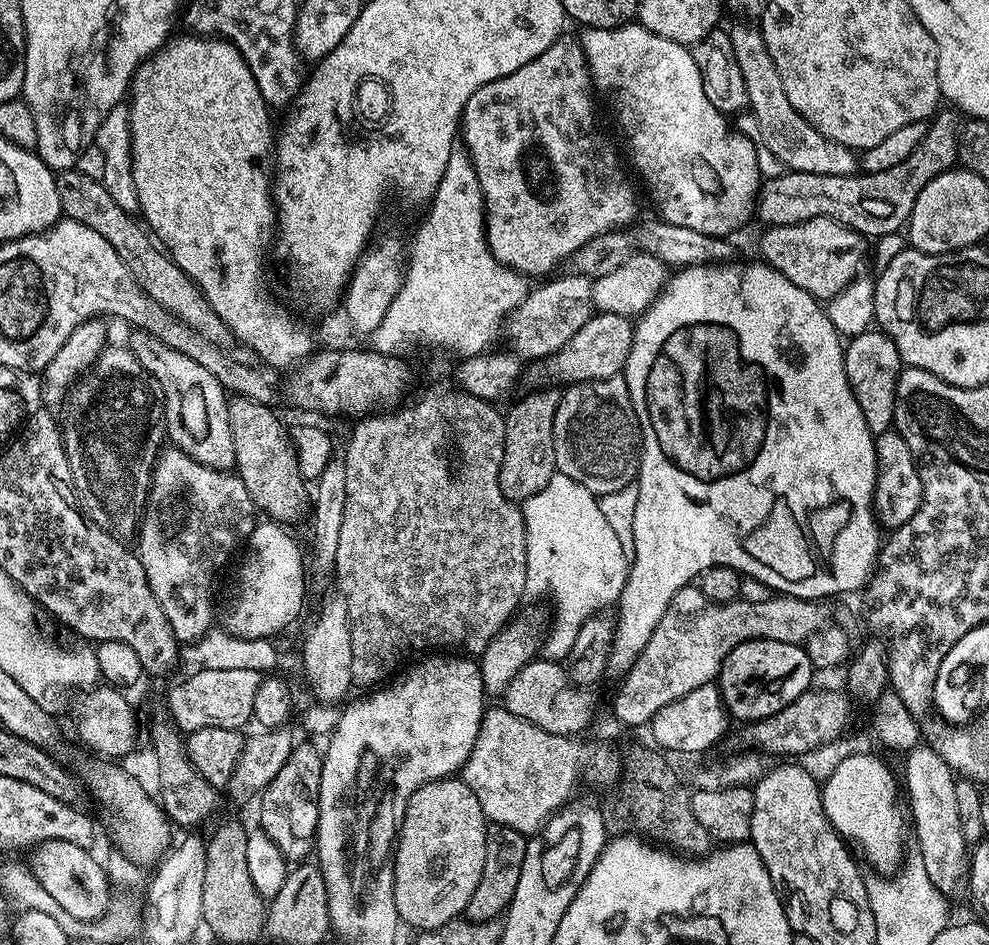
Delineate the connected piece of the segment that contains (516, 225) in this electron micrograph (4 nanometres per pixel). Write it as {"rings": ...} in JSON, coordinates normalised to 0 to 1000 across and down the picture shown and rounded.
{"rings":[[[567,37],[566,41],[558,46],[555,51],[548,53],[548,57],[544,57],[544,61],[540,61],[536,66],[532,66],[532,70],[520,74],[520,78],[512,78],[499,87],[491,87],[491,91],[483,91],[483,95],[479,95],[479,99],[475,99],[469,119],[465,123],[463,140],[467,145],[468,156],[473,158],[473,166],[477,169],[485,194],[486,205],[489,207],[489,250],[493,253],[493,263],[497,266],[497,272],[505,279],[519,284],[531,294],[557,293],[563,287],[561,284],[569,275],[570,278],[577,276],[578,270],[584,265],[588,265],[588,260],[593,260],[593,256],[605,252],[607,248],[630,242],[635,239],[631,237],[637,236],[643,229],[643,203],[639,200],[639,195],[635,192],[635,186],[631,183],[631,178],[627,175],[622,159],[611,157],[611,144],[603,137],[604,103],[601,101],[599,79],[595,76],[595,62],[590,51],[581,37],[574,37]]]}

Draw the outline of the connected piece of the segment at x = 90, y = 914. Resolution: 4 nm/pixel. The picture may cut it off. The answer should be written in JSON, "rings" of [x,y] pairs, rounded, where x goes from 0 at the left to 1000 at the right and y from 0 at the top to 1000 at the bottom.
{"rings":[[[51,889],[31,898],[30,917],[34,927],[55,950],[55,957],[63,966],[77,974],[100,975],[110,964],[115,940],[102,916],[95,912],[88,897],[73,891]]]}

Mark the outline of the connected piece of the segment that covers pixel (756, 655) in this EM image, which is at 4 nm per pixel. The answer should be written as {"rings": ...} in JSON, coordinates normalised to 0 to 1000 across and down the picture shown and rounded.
{"rings":[[[755,677],[747,681],[728,706],[726,727],[732,748],[741,763],[759,764],[787,756],[803,739],[822,727],[823,708],[816,689],[810,683],[782,677]]]}

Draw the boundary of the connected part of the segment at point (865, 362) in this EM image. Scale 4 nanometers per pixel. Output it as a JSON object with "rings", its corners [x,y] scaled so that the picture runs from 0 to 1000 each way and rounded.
{"rings":[[[877,349],[856,361],[853,370],[855,400],[863,413],[863,421],[868,421],[868,430],[872,430],[872,439],[876,441],[876,451],[884,459],[899,456],[903,452],[904,421],[908,400],[912,393],[912,382],[908,375],[908,366],[895,351]]]}

